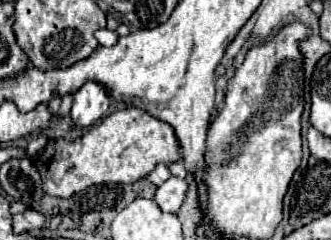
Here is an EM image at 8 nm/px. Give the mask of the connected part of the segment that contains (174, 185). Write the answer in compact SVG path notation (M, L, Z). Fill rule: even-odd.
M170 178L156 190L156 202L166 212L178 212L186 200L188 182L182 178Z

